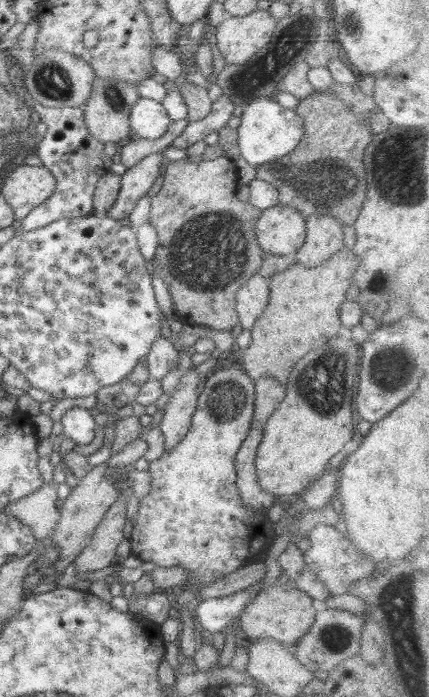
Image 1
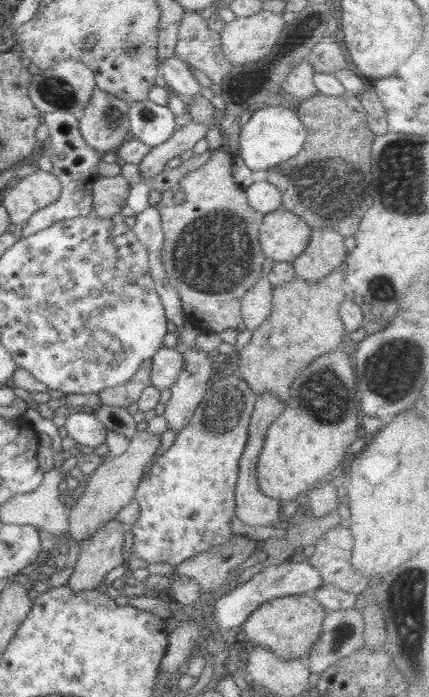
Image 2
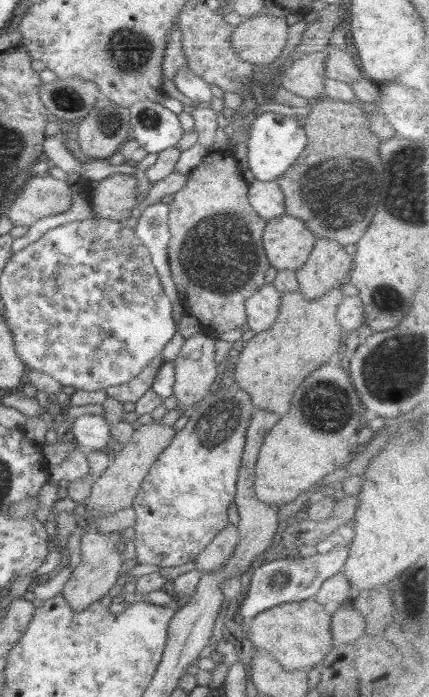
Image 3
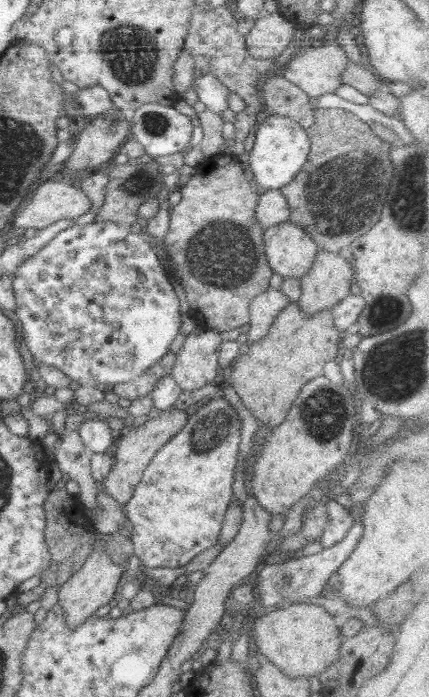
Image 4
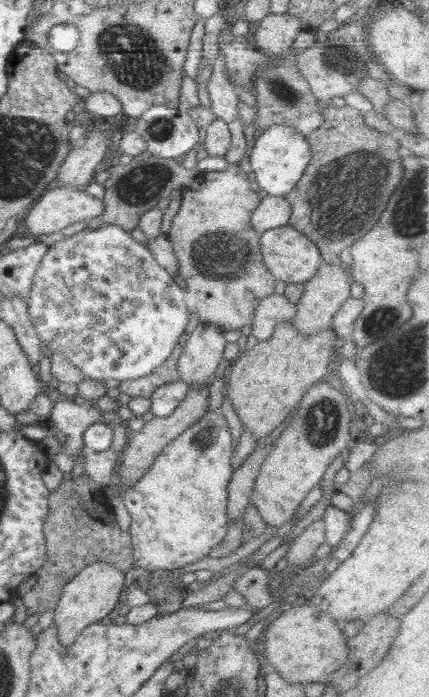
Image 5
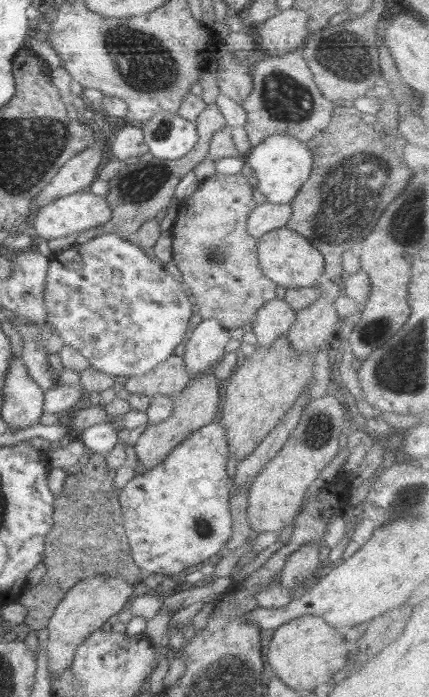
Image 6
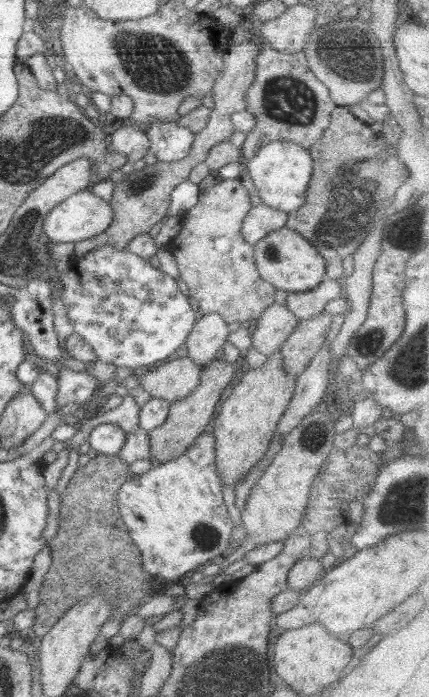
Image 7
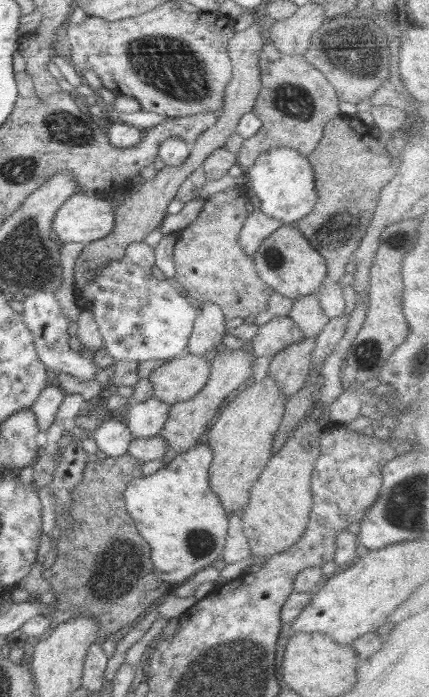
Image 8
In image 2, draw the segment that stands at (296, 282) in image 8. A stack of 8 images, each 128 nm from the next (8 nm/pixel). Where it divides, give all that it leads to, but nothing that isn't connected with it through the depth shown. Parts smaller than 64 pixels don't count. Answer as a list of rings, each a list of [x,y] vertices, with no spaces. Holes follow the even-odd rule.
[[[284,208],[264,215],[259,228],[259,243],[266,258],[292,263],[310,242],[309,224]]]

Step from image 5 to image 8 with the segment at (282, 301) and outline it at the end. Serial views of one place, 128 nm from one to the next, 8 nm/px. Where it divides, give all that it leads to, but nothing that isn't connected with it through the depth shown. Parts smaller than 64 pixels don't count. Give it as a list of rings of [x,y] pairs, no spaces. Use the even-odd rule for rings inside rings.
[[[278,316],[260,326],[249,346],[256,357],[274,358],[283,348],[305,338],[305,334],[289,317]]]

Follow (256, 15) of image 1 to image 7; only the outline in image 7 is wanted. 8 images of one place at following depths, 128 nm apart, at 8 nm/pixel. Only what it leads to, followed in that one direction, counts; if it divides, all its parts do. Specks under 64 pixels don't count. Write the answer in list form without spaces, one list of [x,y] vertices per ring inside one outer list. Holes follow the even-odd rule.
[[[298,3],[289,6],[280,16],[264,21],[256,33],[261,43],[274,50],[286,54],[304,51],[316,16],[314,7]]]

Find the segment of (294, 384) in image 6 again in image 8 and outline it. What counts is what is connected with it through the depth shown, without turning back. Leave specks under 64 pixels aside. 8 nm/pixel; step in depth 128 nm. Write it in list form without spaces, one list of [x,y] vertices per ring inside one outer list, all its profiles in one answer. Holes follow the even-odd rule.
[[[267,376],[236,394],[208,426],[207,445],[213,454],[209,468],[210,488],[222,502],[227,516],[230,513],[241,516],[249,503],[249,492],[272,456],[272,440],[284,418],[286,402],[287,398],[280,394],[276,381]]]

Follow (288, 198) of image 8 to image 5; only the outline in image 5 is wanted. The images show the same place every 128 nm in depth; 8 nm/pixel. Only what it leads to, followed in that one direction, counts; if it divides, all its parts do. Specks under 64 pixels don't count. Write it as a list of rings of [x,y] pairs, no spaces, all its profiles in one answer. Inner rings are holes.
[[[272,125],[252,136],[250,144],[248,155],[259,189],[273,197],[285,197],[297,185],[310,162],[308,142],[300,132],[292,130],[292,126]]]

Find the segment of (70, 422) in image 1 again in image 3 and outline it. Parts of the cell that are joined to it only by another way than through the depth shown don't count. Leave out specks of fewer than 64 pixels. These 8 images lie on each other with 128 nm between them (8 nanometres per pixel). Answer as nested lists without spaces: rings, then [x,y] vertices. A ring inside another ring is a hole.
[[[81,415],[71,422],[73,444],[84,449],[104,452],[104,447],[111,438],[110,428],[111,425],[103,416]]]

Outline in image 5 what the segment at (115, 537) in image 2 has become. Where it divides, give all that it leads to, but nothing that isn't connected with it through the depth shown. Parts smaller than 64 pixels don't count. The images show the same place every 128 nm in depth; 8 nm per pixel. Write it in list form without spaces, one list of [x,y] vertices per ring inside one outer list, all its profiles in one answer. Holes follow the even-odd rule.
[[[95,562],[82,569],[63,586],[61,597],[54,609],[52,623],[57,628],[57,637],[62,646],[72,646],[80,632],[87,626],[100,622],[114,610],[114,606],[120,600],[120,592],[124,590],[124,577],[125,574],[115,566]]]

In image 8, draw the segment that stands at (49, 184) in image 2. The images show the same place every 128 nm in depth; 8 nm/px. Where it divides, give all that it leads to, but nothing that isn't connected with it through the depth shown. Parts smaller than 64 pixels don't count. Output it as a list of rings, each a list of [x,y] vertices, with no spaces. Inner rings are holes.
[[[75,192],[56,212],[52,230],[62,243],[91,243],[104,238],[115,225],[113,202]]]

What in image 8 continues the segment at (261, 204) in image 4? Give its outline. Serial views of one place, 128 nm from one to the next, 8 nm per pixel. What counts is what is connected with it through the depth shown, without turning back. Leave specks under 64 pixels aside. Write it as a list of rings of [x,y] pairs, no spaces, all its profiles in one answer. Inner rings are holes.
[[[256,209],[247,215],[247,219],[242,225],[239,234],[239,243],[244,254],[251,259],[256,250],[260,248],[265,238],[268,238],[283,222],[264,214],[260,209]]]

